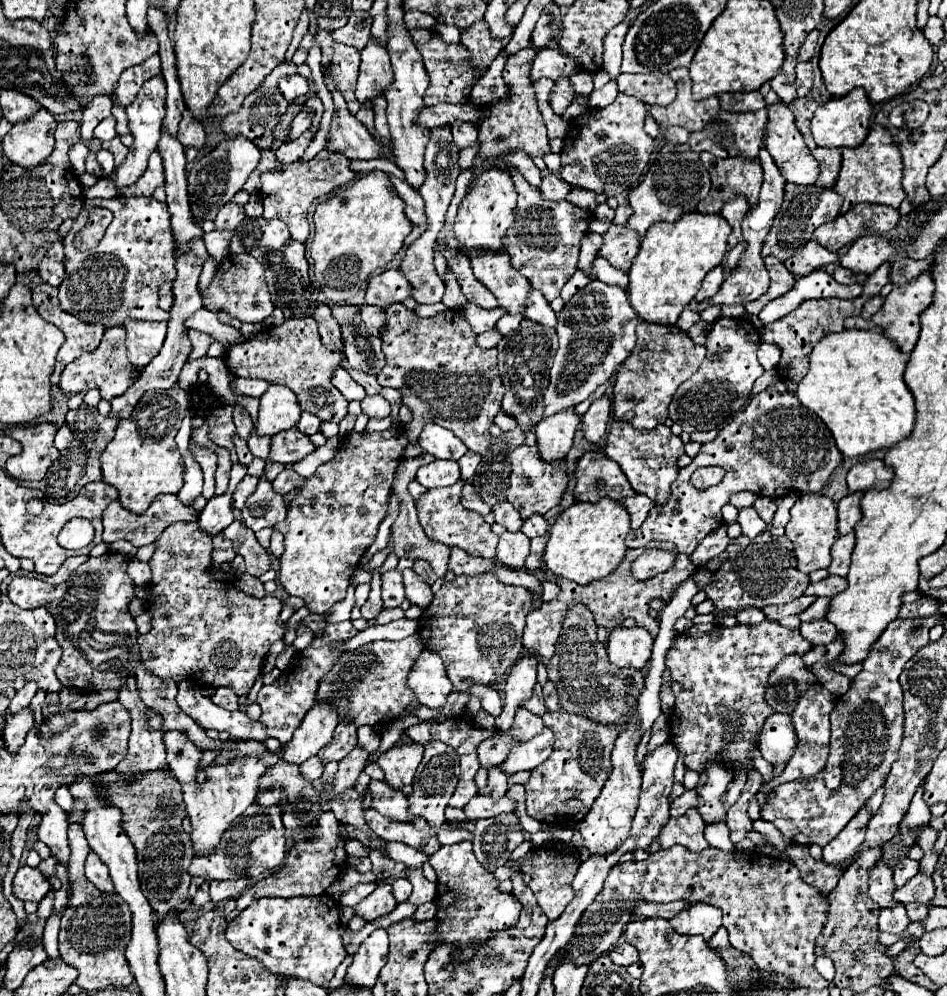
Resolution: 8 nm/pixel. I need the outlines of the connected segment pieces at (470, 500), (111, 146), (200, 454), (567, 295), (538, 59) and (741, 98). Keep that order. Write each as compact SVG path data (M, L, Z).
M465 483L463 491L461 491L461 503L463 503L463 507L467 507L467 509L471 509L471 511L477 511L477 513L483 515L483 517L485 517L487 513L491 513L491 507L481 501L481 497L473 491L473 487L471 487L469 483Z
M113 137L111 141L105 141L105 143L103 143L103 149L107 149L107 151L113 153L115 165L121 165L123 159L125 159L125 155L127 155L127 151L129 151L129 149L121 143L119 137Z
M191 443L191 451L195 453L197 463L203 469L203 477L205 477L205 485L203 485L203 497L211 499L215 495L215 467L217 467L217 457L213 455L213 451L199 447L195 443Z
M577 269L575 275L573 275L565 285L563 285L563 289L561 289L561 299L563 299L563 301L569 301L569 299L571 299L579 289L583 289L589 281L591 281L589 275L583 273L581 269Z
M545 47L536 54L533 69L531 69L531 79L549 77L549 79L555 81L559 77L569 77L577 71L579 71L579 67L575 65L575 61L571 57L559 53L557 49Z
M751 91L751 93L723 93L723 95L719 95L719 103L721 103L723 111L733 111L733 113L765 109L765 101L763 101L763 95L759 91Z

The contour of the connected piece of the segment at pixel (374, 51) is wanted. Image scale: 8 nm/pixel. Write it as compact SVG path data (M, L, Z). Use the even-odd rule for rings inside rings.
M369 37L369 43L361 49L361 71L355 91L357 101L371 101L381 89L387 89L387 83L391 83L391 63L387 47L379 39Z

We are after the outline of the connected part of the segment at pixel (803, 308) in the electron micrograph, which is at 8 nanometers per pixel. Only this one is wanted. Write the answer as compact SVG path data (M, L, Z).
M861 295L853 301L845 301L845 299L807 299L803 301L795 311L791 311L789 315L781 317L779 321L775 323L769 323L765 325L765 331L763 331L763 341L767 343L775 343L779 345L781 349L781 361L777 365L777 373L779 377L785 381L785 383L799 383L805 373L807 373L807 367L809 367L809 355L813 351L813 345L817 341L821 341L823 337L831 335L831 333L839 333L843 331L843 321L847 317L853 317L853 315L859 315L865 301L873 297L873 295Z

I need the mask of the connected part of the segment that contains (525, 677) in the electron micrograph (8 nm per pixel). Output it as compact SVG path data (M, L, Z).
M533 655L521 657L515 667L509 671L505 683L505 705L503 713L495 719L495 727L499 731L507 731L513 723L515 711L523 707L523 701L533 697L533 687L537 683L537 659Z

